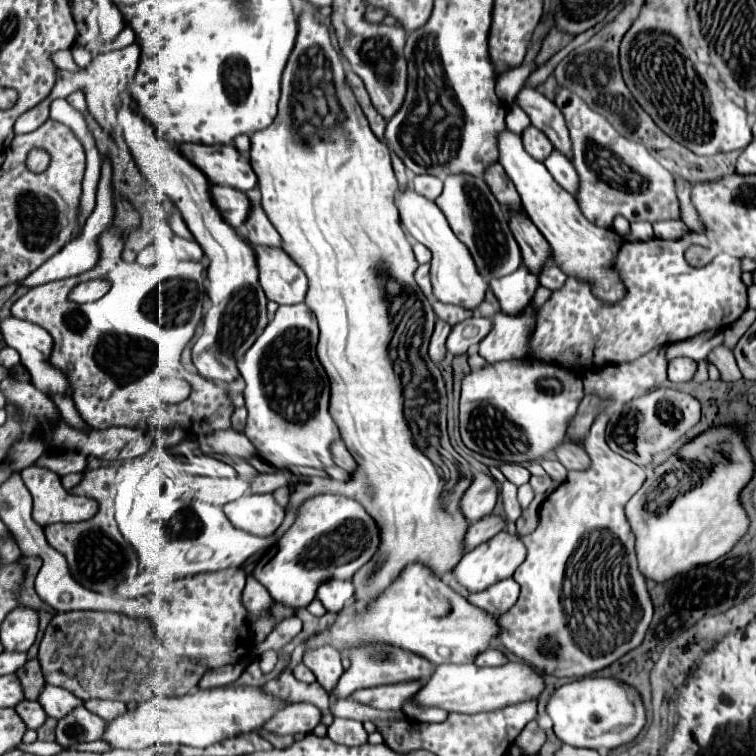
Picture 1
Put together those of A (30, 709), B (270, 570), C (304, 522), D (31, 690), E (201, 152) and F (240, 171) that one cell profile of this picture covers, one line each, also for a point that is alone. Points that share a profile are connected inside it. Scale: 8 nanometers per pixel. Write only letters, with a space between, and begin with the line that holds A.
A
B C
D
E F

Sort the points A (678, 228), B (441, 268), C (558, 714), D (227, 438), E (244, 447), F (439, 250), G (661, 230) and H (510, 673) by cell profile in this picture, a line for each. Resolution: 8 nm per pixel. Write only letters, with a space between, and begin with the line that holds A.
A G
B F
C
D E
H

